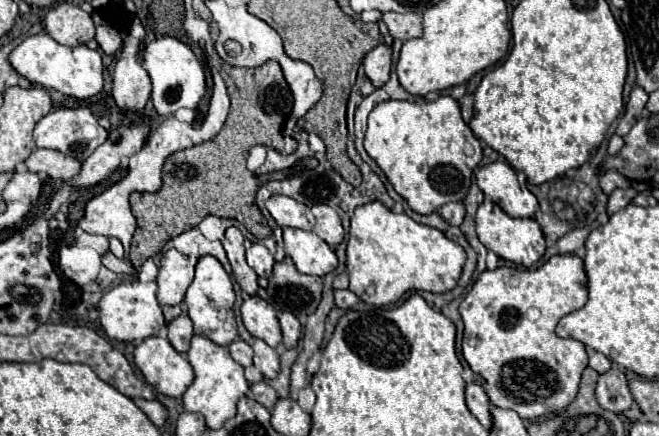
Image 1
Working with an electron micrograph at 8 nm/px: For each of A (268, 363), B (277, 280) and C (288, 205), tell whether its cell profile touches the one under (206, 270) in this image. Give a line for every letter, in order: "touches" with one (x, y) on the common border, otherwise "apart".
A: apart
B: apart
C: apart

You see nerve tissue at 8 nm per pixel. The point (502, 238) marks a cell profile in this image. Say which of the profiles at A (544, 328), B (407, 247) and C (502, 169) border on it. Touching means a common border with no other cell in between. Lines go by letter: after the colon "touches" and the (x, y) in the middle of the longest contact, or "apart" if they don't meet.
A: touches (518, 266)
B: apart
C: touches (504, 211)

